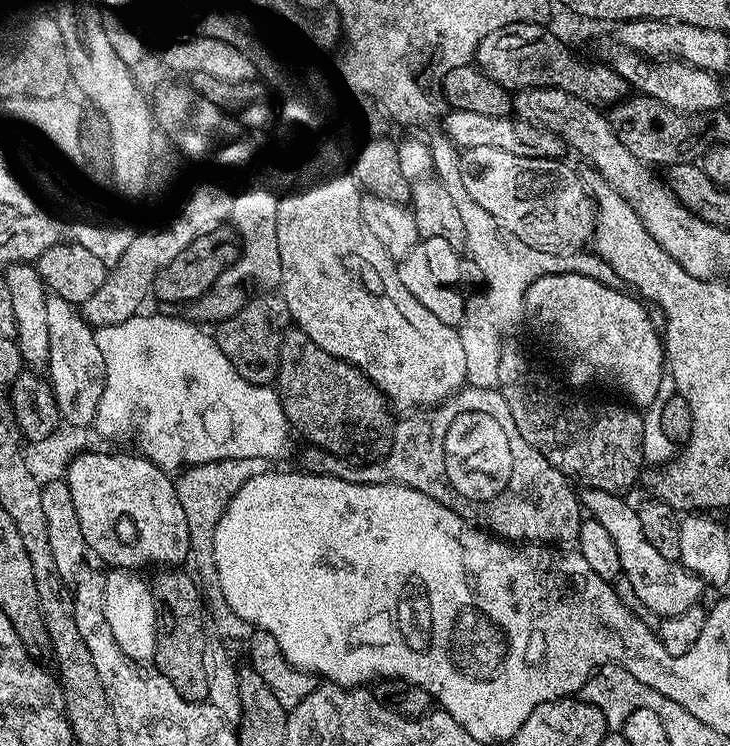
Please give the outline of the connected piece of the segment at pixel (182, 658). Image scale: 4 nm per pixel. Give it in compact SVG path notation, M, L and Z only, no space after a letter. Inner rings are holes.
M160 570L156 577L151 577L150 587L152 589L152 597L156 599L156 649L152 655L151 663L154 665L157 672L161 672L164 677L174 686L174 690L178 690L178 694L182 694L184 700L193 702L204 702L208 699L208 679L206 678L206 670L204 669L204 662L202 654L204 653L204 646L206 637L204 637L204 624L206 628L206 609L204 600L200 596L200 588L196 585L195 579L187 571L184 570Z

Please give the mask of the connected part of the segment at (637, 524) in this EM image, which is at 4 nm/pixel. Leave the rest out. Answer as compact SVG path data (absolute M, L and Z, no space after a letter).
M590 488L583 493L582 504L587 515L602 526L606 526L610 538L614 538L614 546L618 546L621 573L626 578L630 578L641 605L644 608L648 607L656 618L682 614L686 610L697 607L701 603L700 595L706 591L704 581L692 575L683 564L662 558L662 554L658 554L654 546L650 546L642 530L639 511L635 507L632 509L624 499L623 495L615 492Z

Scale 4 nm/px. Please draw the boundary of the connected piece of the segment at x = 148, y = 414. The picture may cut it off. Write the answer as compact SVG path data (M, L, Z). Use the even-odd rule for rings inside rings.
M134 315L107 331L106 356L111 363L107 384L98 402L94 428L104 436L121 436L124 440L136 436L139 451L169 474L185 466L219 460L278 459L288 448L290 425L277 389L246 382L209 333L207 336L204 332L195 332L168 316L144 315Z

